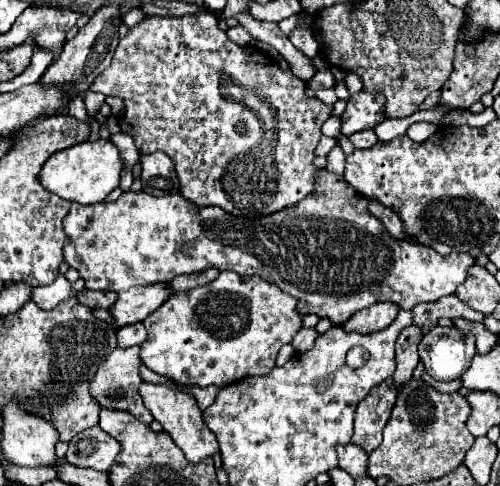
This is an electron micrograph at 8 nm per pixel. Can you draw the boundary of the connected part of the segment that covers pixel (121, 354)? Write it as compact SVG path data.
M124 347L124 349L114 349L106 361L100 363L98 371L96 371L96 377L92 379L90 387L92 387L92 395L98 399L100 407L102 409L120 409L120 411L128 411L132 415L136 415L142 423L150 425L154 419L152 419L152 413L144 407L142 399L140 399L140 383L142 377L140 377L140 367L142 367L142 359L140 359L140 347Z

